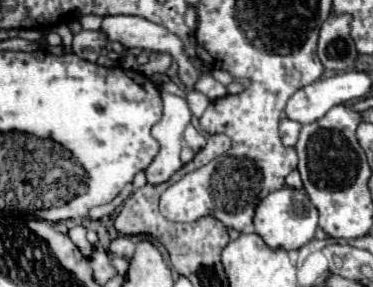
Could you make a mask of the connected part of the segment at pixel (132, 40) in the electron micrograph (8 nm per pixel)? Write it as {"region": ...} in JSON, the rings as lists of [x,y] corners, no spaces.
{"region":[[[106,16],[100,30],[106,32],[108,40],[118,40],[126,48],[140,48],[148,52],[170,54],[182,70],[184,84],[194,86],[196,74],[188,72],[186,68],[190,66],[190,60],[184,52],[184,44],[178,36],[168,32],[164,26],[154,24],[140,16]]]}

